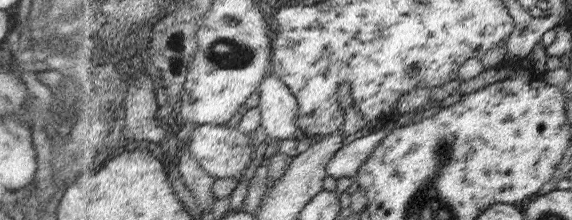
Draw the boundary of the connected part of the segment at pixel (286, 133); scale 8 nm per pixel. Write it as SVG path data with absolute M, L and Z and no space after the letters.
M271 72L261 84L261 114L263 127L267 134L279 140L303 137L301 122L301 103L299 97L291 90L280 76Z

